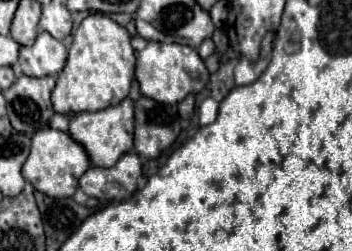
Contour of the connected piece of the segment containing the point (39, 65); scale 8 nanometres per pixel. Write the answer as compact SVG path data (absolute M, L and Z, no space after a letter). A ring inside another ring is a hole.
M40 32L32 46L20 46L20 66L26 76L56 76L64 68L66 58L66 46L60 40L52 38L48 32Z

